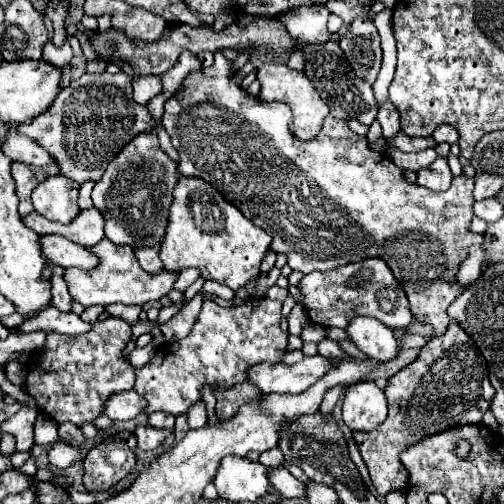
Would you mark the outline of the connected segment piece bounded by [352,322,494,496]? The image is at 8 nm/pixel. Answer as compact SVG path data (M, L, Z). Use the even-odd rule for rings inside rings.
M452 322L442 336L428 340L412 364L388 380L384 394L388 398L388 418L376 430L352 434L380 496L408 486L408 472L400 462L400 452L404 448L410 448L432 434L482 422L484 412L490 408L494 388L488 380L484 356L470 336Z

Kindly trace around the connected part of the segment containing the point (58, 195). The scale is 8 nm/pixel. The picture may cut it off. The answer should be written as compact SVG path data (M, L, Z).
M62 174L48 176L32 192L32 202L36 212L48 218L50 222L60 222L60 224L72 222L80 212L76 204L78 188L80 184L68 180Z

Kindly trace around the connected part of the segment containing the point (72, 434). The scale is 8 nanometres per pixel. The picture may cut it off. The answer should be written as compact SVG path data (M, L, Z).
M64 422L64 424L60 424L58 434L60 434L62 440L66 440L66 442L76 442L78 446L84 444L84 440L86 440L86 436L82 434L82 430L80 430L76 424L72 424L72 422Z

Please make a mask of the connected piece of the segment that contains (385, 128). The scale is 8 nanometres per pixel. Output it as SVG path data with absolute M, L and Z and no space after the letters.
M386 100L380 110L378 110L378 122L382 126L382 134L386 138L394 138L400 132L400 114L394 108L394 104L390 104L390 100Z

